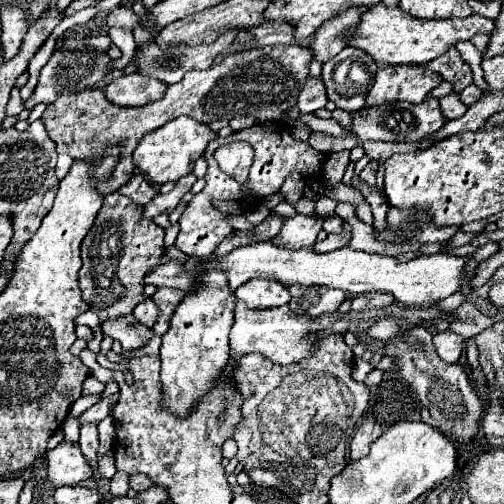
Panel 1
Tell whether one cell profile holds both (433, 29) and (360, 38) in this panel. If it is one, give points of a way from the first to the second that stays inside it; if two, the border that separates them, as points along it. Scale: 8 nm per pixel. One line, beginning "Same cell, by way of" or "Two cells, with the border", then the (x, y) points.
Same cell, by way of (421, 35), (372, 41)

